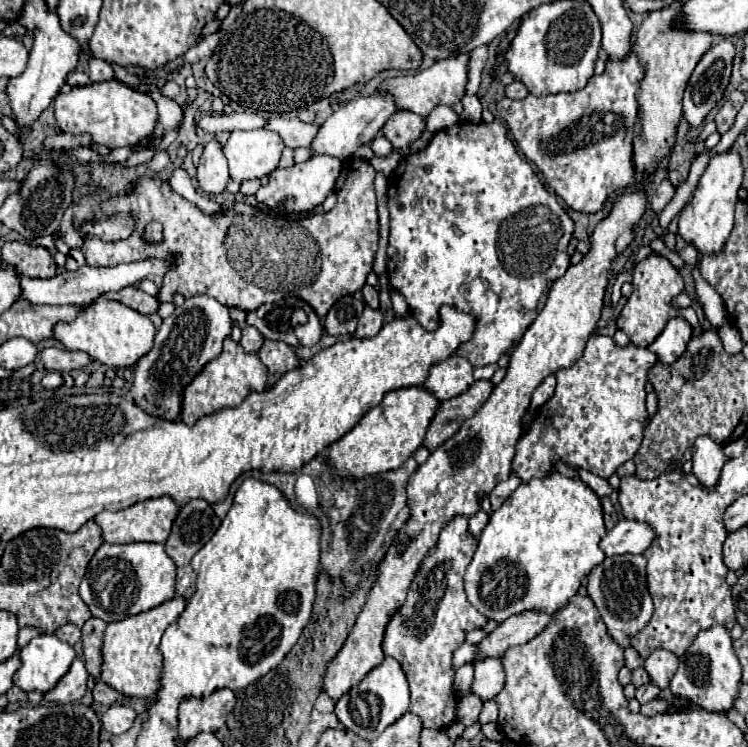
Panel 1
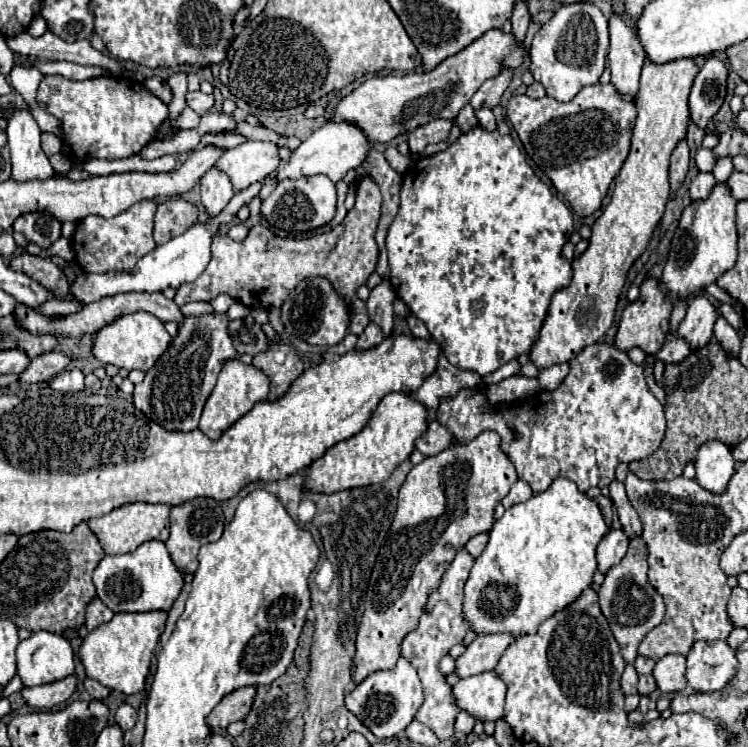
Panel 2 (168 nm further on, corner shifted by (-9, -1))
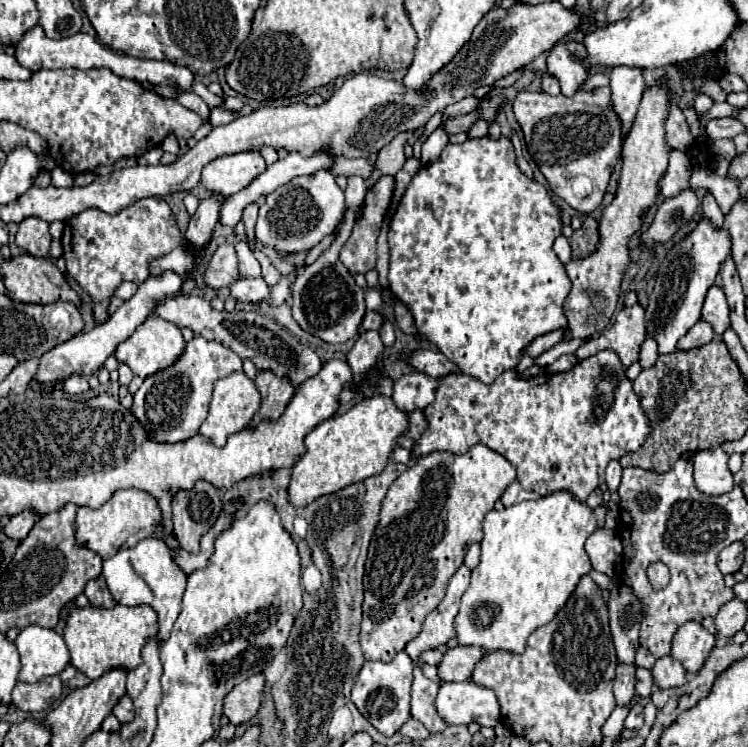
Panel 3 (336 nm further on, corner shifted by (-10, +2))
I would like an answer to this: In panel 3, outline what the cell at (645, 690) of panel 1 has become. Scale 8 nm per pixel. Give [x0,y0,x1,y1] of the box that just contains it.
[625,705,643,731]

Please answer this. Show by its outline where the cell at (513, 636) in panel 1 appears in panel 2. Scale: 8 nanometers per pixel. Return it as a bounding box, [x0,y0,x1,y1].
[456,634,514,678]

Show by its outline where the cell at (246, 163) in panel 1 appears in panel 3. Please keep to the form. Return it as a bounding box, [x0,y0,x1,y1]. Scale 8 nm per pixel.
[201,151,265,197]

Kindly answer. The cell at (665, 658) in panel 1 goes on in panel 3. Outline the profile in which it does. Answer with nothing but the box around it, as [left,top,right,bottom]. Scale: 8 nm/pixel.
[651,655,687,689]

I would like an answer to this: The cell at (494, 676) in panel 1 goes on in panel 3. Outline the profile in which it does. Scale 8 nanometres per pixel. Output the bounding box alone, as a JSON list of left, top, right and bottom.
[435,681,501,727]

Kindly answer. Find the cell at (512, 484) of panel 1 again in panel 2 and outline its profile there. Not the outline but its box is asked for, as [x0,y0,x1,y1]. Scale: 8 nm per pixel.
[502,480,532,508]

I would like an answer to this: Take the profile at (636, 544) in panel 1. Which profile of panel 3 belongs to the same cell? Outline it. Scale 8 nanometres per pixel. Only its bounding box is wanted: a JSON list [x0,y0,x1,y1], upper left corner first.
[585,527,623,577]

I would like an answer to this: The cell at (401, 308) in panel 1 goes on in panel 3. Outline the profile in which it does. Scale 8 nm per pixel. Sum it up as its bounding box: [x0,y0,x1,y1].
[393,375,439,413]

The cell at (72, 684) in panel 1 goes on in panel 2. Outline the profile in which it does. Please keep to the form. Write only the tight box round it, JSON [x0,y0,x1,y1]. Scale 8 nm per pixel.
[22,674,78,708]

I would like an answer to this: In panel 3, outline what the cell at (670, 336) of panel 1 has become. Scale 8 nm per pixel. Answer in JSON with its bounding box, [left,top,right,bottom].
[703,285,731,333]

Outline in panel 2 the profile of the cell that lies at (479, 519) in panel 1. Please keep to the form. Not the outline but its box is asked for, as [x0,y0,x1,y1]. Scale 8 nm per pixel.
[466,532,488,558]

